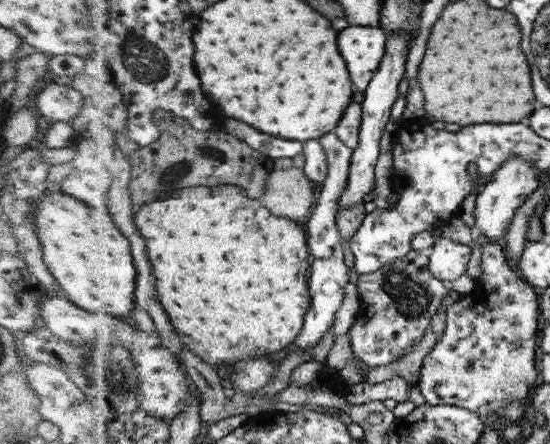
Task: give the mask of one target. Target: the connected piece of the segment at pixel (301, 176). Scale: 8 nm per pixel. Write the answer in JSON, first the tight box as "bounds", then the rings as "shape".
{"bounds":[262,166,319,222],"shape":[[[293,166],[269,174],[262,200],[275,215],[298,222],[312,217],[319,194],[317,184],[310,180],[305,169]]]}

